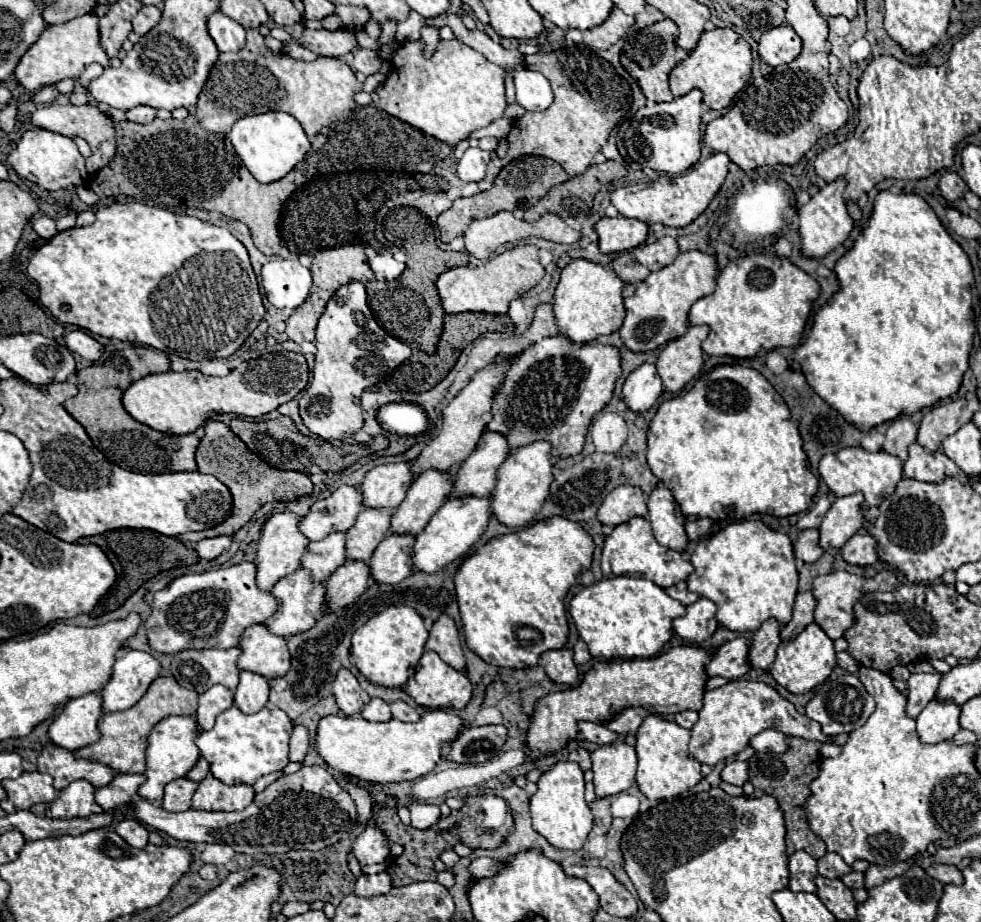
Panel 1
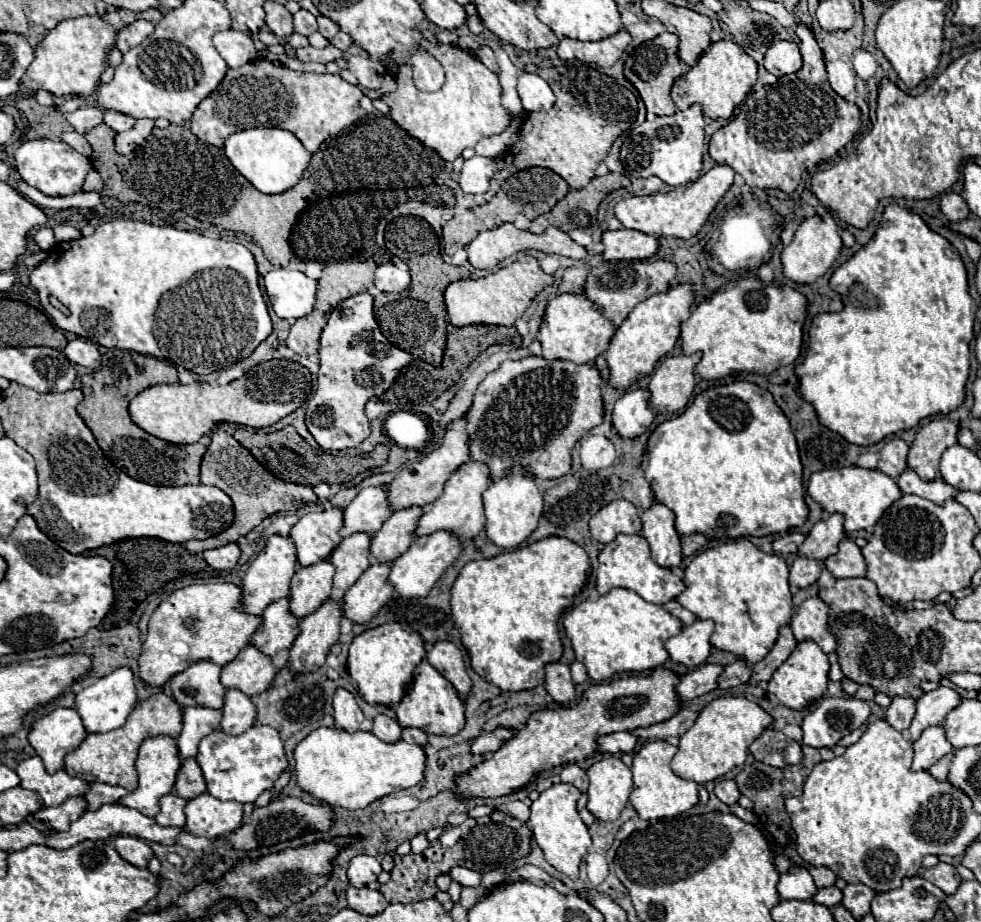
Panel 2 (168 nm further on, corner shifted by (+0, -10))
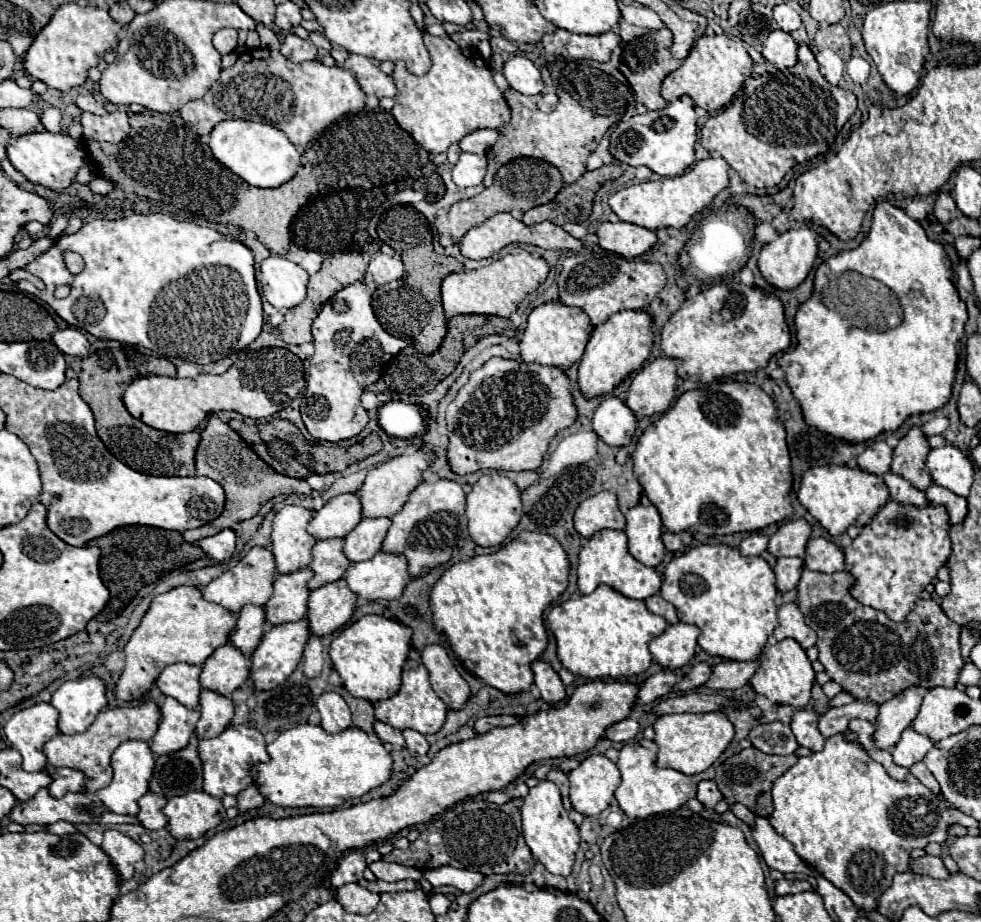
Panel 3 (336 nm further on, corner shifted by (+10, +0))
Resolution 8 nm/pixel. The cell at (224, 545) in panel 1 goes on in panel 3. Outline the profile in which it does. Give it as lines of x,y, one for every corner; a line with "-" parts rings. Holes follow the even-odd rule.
223,529
221,533
217,535
211,535
211,537
205,537
199,541
199,547
209,555
213,557
215,561
223,563
223,561
229,561
231,555
235,553
235,531
233,529

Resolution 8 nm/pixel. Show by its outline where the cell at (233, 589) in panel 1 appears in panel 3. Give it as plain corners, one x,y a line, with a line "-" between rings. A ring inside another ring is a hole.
177,587
155,597
141,625
125,645
125,669
115,683
115,697
123,703
131,703
131,699
141,703
165,667
173,663
203,665
217,647
229,641
233,627
235,615
227,613
221,605
205,601
197,587

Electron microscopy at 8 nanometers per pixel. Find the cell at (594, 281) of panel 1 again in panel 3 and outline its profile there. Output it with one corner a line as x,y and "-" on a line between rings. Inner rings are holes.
553,301
531,311
525,333
519,343
521,347
519,355
525,363
539,363
547,367
569,369
573,363
581,359
591,331
593,331
593,325
587,321
587,315
581,309
567,307
561,301

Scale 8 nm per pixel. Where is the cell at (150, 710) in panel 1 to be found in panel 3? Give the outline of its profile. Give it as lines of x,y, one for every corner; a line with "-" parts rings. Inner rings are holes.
143,701
137,707
115,707
115,709
101,711
95,717
95,721
89,725
89,729
83,733
71,737
57,733
43,745
43,753
47,757
47,765
51,767
71,767
85,773
89,783
93,783
93,791
85,791
85,793
95,793
97,789
107,785
107,781
111,781
109,761
113,751
129,739
151,741
157,727
159,727
159,707
153,701

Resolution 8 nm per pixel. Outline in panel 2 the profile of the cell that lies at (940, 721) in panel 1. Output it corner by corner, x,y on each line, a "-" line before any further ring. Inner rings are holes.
933,725
921,733
921,737
913,743
913,749
915,749
913,771
919,771
919,769
929,769
945,753
953,751
953,745
947,741
943,725

